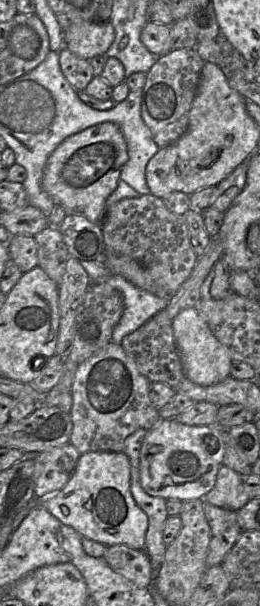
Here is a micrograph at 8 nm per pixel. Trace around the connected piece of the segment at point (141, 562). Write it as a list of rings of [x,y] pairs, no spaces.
[[[116,544],[107,546],[102,558],[113,571],[133,582],[137,587],[152,589],[154,569],[145,550]]]

